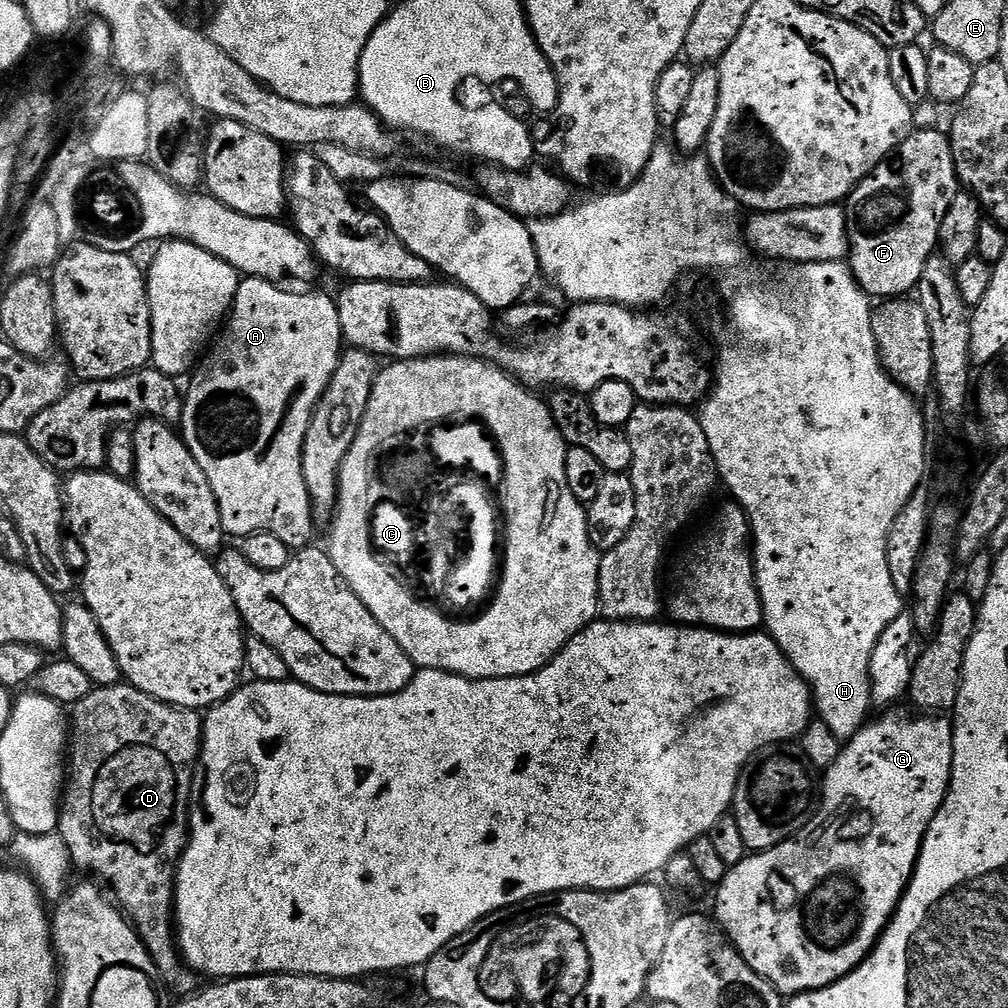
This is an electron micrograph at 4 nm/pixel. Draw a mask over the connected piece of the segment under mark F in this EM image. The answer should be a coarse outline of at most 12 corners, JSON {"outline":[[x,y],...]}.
{"outline":[[913,131],[843,205],[846,264],[904,298],[961,188],[951,139]]}

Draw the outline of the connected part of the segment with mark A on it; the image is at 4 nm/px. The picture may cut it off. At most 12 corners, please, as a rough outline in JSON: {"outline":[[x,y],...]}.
{"outline":[[241,279],[179,418],[229,537],[313,543],[335,299]]}

